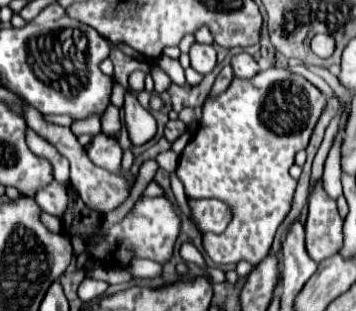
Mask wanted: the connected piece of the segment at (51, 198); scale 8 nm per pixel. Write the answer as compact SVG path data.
M50 181L42 189L36 191L34 201L40 205L50 215L60 217L62 211L66 211L66 187L60 185L58 181Z

